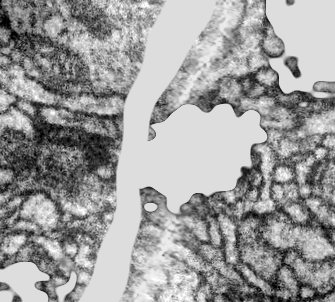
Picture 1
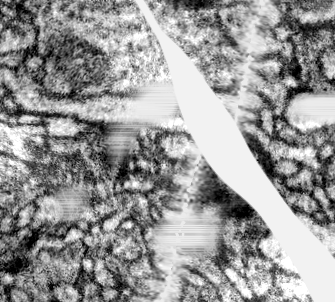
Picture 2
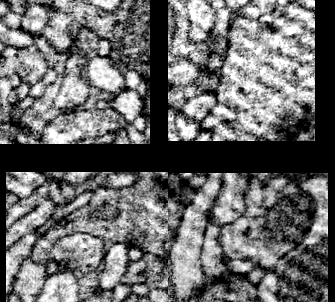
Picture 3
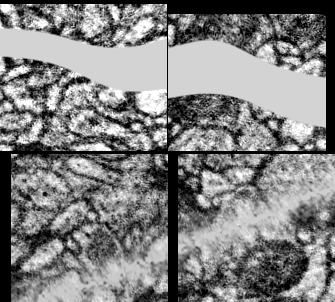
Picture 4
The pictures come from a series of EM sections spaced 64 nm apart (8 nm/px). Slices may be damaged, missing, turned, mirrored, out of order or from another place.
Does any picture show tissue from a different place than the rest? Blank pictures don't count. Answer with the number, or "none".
none

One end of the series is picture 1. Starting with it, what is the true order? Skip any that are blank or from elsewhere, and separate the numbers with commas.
1, 2, 3, 4

